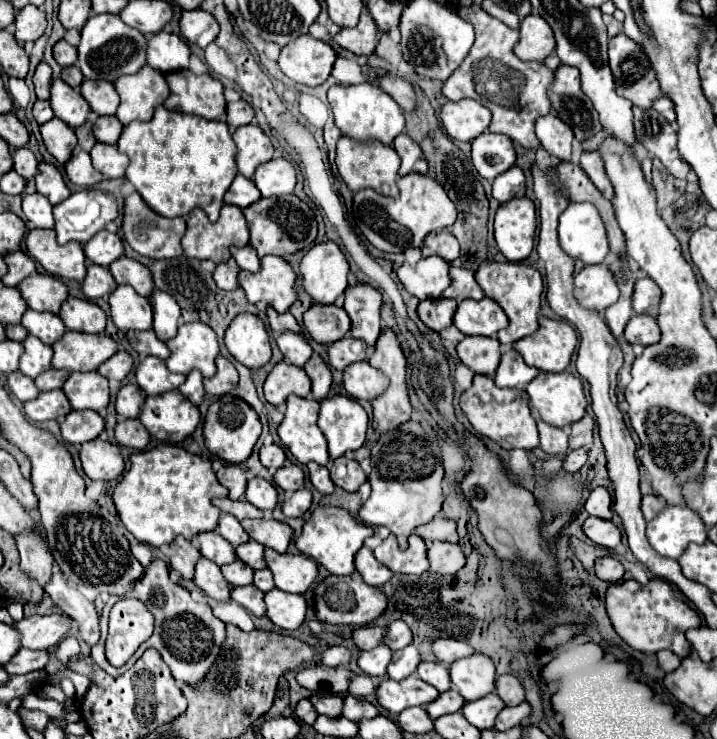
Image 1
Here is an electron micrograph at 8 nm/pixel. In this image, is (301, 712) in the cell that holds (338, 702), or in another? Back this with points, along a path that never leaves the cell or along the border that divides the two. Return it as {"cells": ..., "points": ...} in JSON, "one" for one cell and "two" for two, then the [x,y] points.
{"cells":"two","points":[[310,698],[310,701],[314,704],[314,707],[316,708],[316,711],[319,713],[319,715]]}

